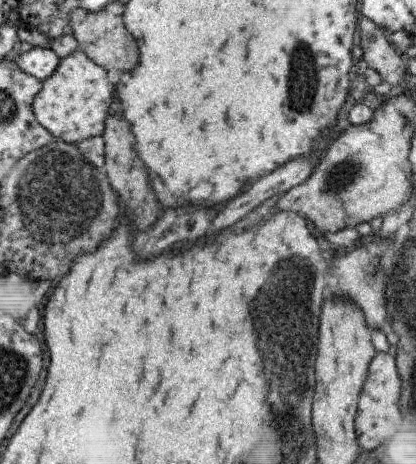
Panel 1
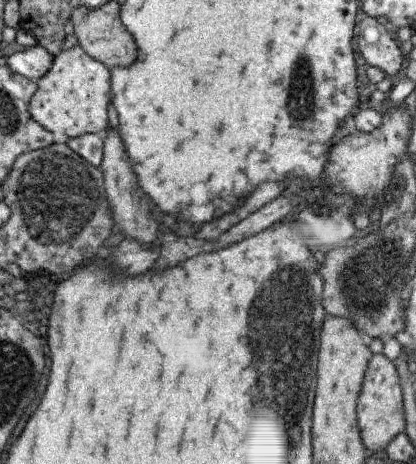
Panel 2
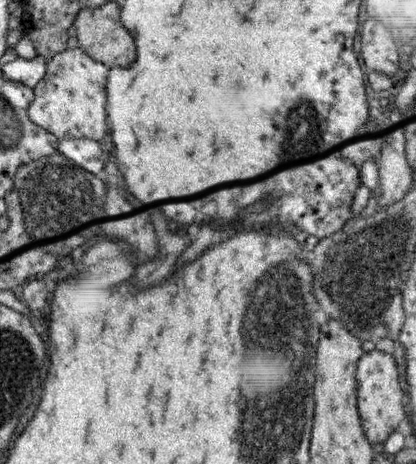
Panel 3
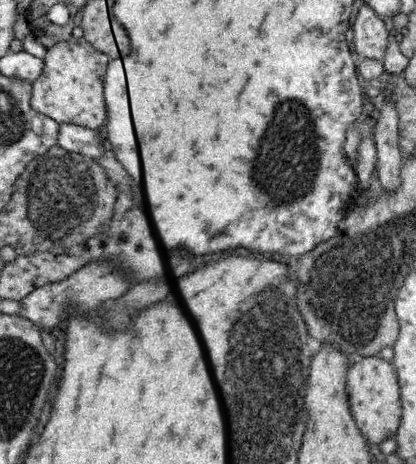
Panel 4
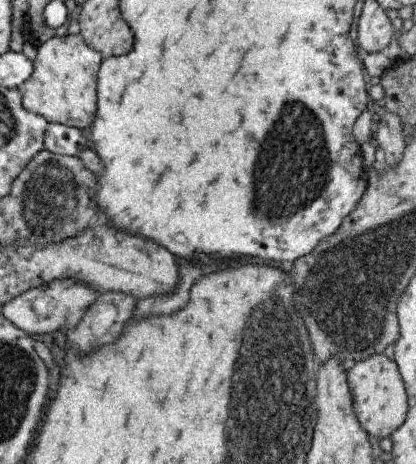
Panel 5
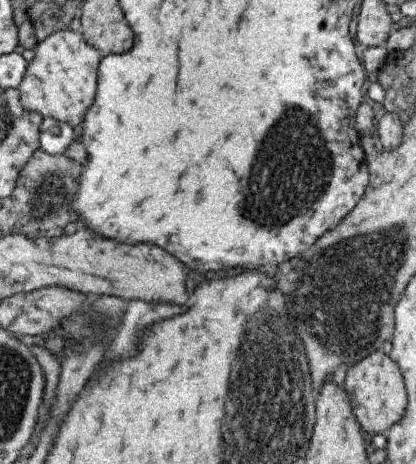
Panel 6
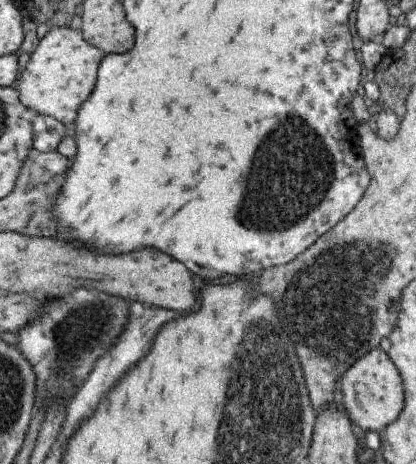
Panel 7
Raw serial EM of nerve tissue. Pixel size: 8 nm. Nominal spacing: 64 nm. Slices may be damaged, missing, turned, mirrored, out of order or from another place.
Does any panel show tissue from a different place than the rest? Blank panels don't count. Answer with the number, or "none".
none

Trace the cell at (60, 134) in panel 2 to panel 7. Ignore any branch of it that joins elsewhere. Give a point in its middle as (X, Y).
(61, 71)

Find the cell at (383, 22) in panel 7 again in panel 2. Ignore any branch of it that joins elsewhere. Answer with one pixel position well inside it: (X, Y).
(379, 51)

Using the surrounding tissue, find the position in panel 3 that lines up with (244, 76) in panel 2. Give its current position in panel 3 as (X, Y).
(246, 84)

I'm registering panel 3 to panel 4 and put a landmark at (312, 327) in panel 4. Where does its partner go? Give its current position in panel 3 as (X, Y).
(318, 318)

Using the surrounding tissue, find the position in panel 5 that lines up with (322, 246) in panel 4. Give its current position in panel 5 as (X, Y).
(329, 245)

